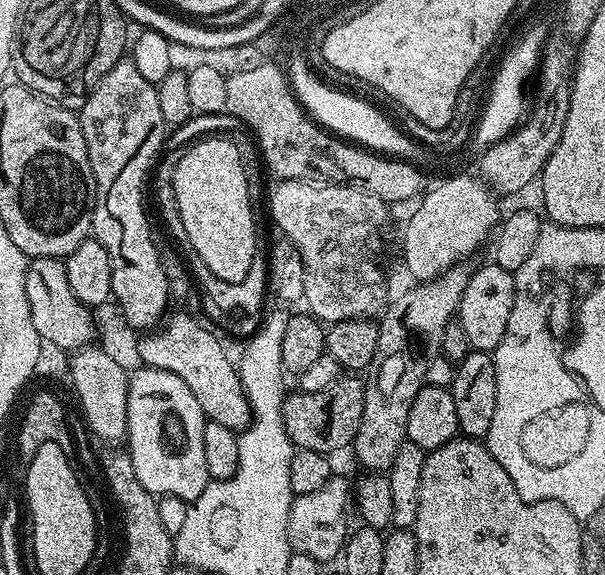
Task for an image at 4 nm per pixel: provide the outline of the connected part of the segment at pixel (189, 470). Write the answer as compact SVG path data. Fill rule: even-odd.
M154 367L138 368L129 375L125 430L135 477L152 495L174 495L186 501L197 499L211 482L203 457L203 429L207 422L203 409L195 401L195 393L187 389L183 377Z

